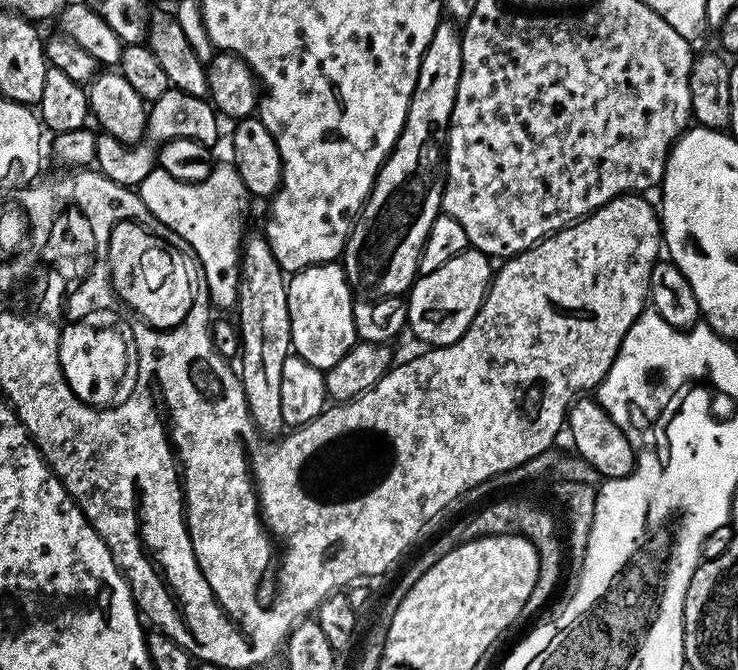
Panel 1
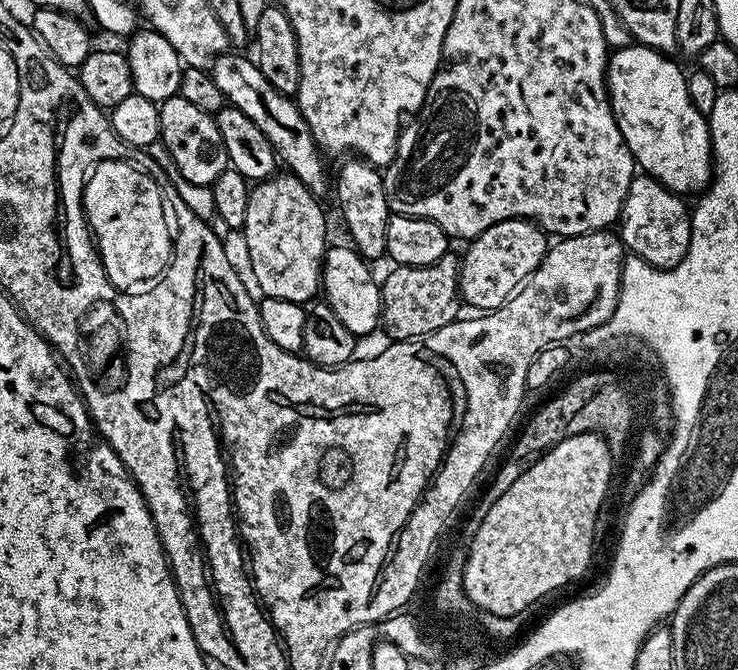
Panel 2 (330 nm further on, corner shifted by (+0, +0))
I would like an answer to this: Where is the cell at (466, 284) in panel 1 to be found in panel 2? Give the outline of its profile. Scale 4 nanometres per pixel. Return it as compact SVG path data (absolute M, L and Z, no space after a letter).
M507 220L490 226L467 245L460 262L460 298L477 313L501 308L532 277L550 247L543 228L530 220Z

